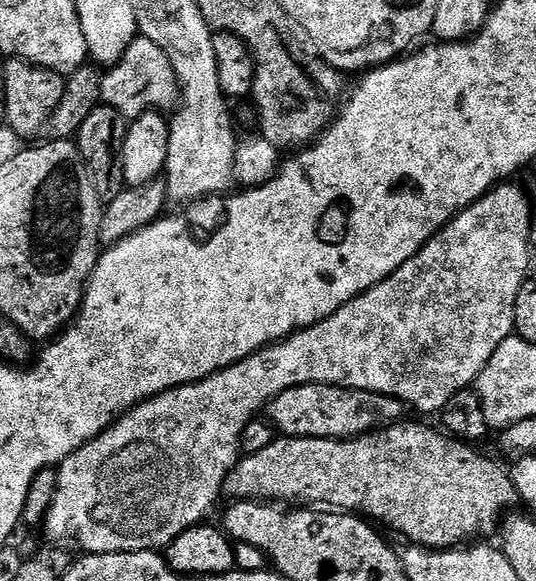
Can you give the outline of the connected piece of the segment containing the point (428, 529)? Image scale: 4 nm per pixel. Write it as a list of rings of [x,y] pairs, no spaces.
[[[410,419],[402,420],[400,423],[384,426],[372,433],[364,433],[358,437],[349,437],[345,441],[335,439],[311,439],[310,437],[283,437],[278,436],[267,447],[261,451],[255,451],[250,457],[242,456],[234,465],[233,470],[225,476],[224,496],[238,501],[260,501],[262,503],[300,503],[305,507],[328,507],[333,511],[344,511],[354,515],[360,515],[378,526],[386,525],[393,533],[406,537],[408,544],[422,549],[452,549],[466,544],[465,537],[469,539],[489,539],[489,536],[498,532],[503,520],[503,514],[510,507],[508,505],[518,504],[517,488],[513,485],[513,479],[508,468],[504,469],[497,461],[476,453],[469,445],[461,441],[452,441],[452,436],[444,432],[436,433],[429,425],[416,425]]]

